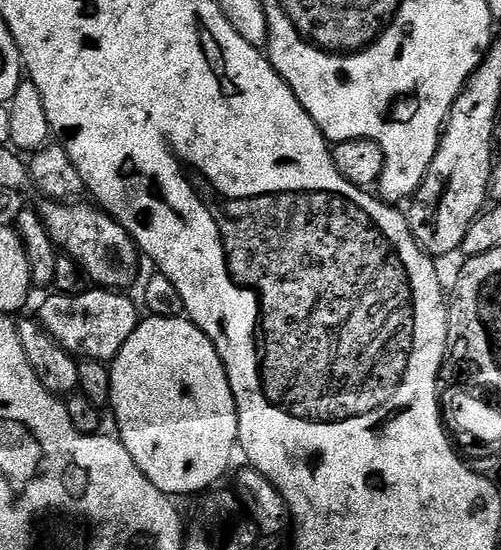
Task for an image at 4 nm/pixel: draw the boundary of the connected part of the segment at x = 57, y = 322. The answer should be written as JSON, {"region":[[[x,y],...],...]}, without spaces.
{"region":[[[81,289],[74,295],[52,293],[40,307],[38,322],[46,329],[58,345],[84,359],[111,361],[130,341],[130,333],[139,325],[142,318],[141,308],[128,293],[116,289]]]}

